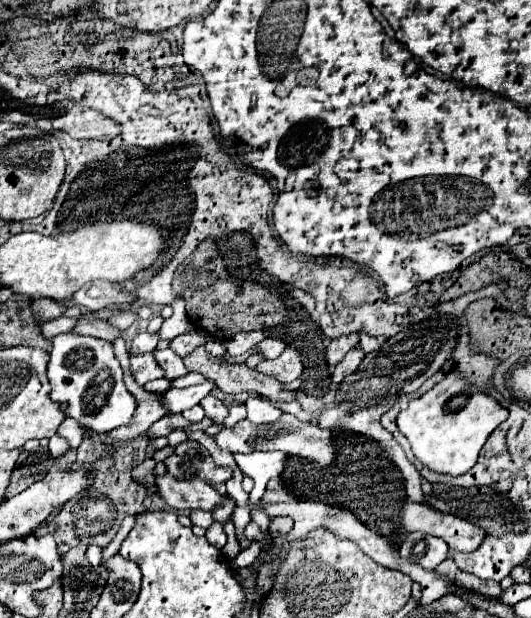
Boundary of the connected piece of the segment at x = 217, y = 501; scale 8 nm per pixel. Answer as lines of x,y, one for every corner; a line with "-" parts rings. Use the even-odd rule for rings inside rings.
169,473
163,477
157,477
157,487
163,501
167,501
167,505
173,509
213,511
215,507
223,505
229,499
229,495
219,493
207,483
179,481
179,479
173,479

